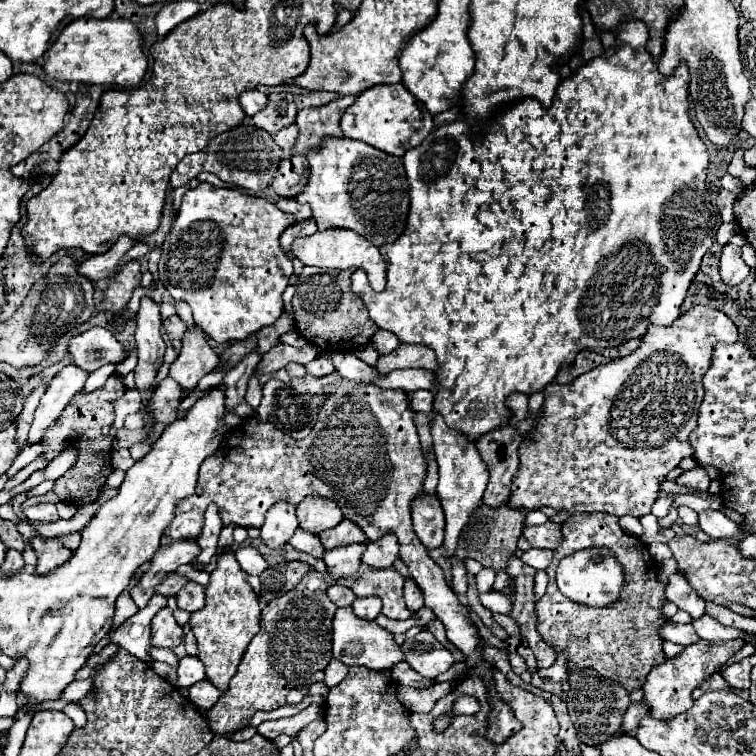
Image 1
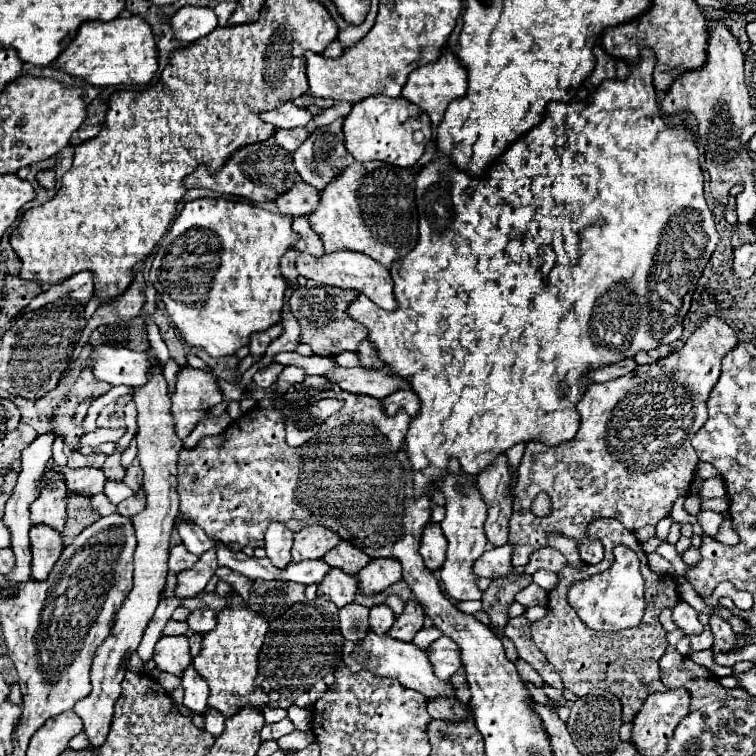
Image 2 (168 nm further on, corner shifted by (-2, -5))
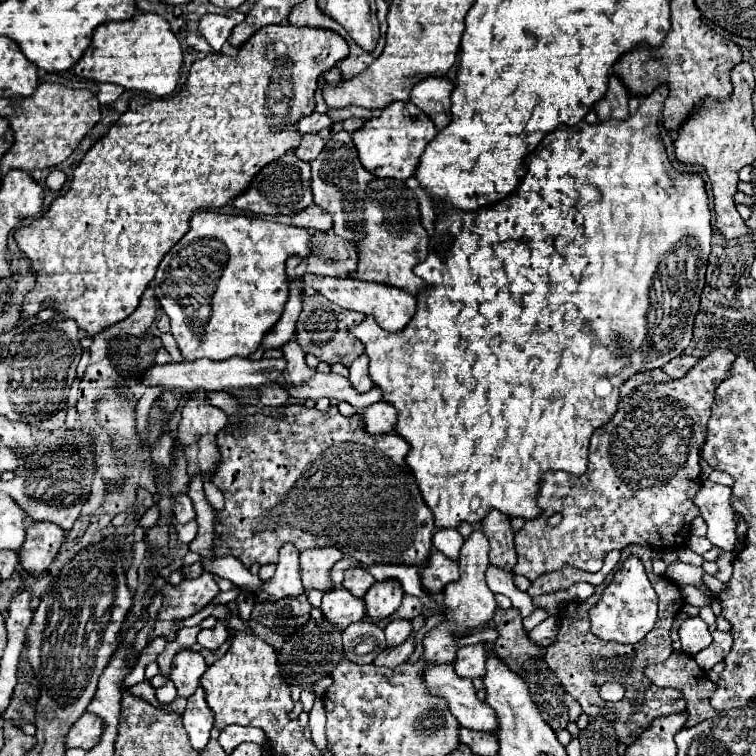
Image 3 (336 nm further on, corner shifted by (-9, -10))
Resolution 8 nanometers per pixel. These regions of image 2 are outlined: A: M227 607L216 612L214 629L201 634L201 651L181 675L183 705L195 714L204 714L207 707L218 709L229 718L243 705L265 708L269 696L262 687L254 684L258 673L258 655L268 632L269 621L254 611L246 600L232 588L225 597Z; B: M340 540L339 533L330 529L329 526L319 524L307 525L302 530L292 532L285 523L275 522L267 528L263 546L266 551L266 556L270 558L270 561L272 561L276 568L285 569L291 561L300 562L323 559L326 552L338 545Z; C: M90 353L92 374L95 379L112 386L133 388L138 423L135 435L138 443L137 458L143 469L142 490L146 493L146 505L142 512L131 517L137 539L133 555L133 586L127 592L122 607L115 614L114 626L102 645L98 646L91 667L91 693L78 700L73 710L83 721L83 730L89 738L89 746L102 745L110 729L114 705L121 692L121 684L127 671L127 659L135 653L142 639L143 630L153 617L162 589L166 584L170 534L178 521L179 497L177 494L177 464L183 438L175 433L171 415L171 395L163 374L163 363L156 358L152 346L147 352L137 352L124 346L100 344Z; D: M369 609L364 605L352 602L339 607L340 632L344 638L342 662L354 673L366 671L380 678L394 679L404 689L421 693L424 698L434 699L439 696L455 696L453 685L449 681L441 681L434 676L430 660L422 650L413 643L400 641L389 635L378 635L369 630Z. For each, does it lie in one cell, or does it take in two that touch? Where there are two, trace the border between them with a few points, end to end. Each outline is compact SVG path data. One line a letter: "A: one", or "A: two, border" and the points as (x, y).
A: two, border (191, 664), (207, 682), (209, 690), (206, 701), (207, 706)
B: two, border (295, 532), (292, 535), (292, 545), (290, 547), (291, 560)
C: two, border (147, 352), (149, 367), (146, 380), (141, 385), (133, 388)
D: two, border (369, 630), (356, 640), (344, 639)

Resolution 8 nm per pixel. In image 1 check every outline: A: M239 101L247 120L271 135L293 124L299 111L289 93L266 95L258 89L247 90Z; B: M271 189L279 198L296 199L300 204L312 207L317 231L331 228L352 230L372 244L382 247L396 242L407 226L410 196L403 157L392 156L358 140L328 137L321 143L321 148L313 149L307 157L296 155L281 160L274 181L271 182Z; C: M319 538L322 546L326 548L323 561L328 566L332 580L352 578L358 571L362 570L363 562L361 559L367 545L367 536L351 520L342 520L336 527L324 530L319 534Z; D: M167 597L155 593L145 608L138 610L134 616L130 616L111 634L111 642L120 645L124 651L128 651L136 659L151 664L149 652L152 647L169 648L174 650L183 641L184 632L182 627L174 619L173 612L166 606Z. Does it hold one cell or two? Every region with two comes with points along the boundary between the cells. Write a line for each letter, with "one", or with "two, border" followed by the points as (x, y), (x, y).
A: two, border (268, 95), (266, 105), (250, 120)
B: two, border (307, 157), (308, 180), (303, 190), (294, 198)
C: two, border (366, 543), (352, 543), (326, 550)
D: two, border (166, 607), (162, 607), (152, 617), (150, 622), (149, 641), (153, 646)

